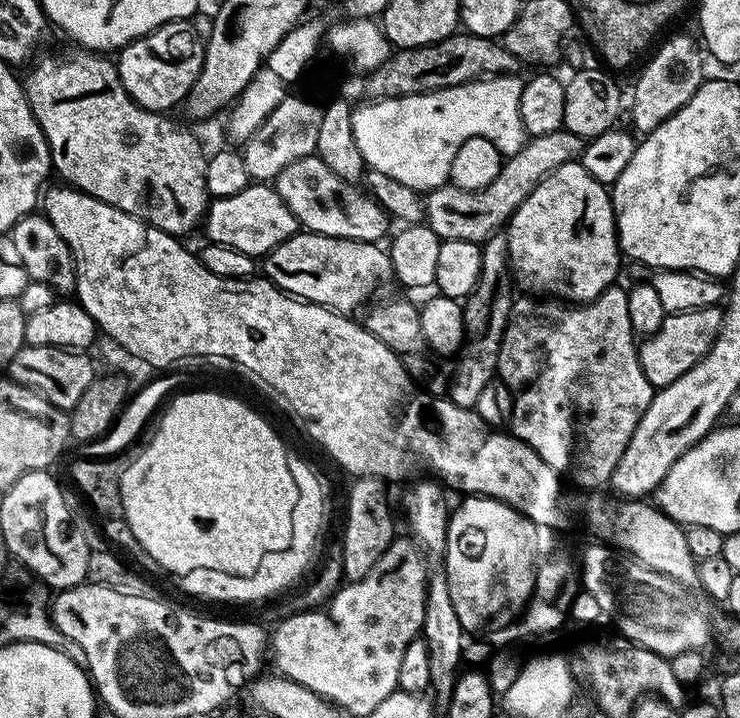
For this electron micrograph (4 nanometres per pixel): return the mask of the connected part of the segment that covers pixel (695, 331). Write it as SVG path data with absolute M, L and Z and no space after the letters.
M716 306L665 315L655 334L643 337L638 344L640 365L653 389L665 388L670 386L670 382L682 378L682 374L686 374L686 370L690 370L690 366L694 366L710 350L722 325L724 313Z

